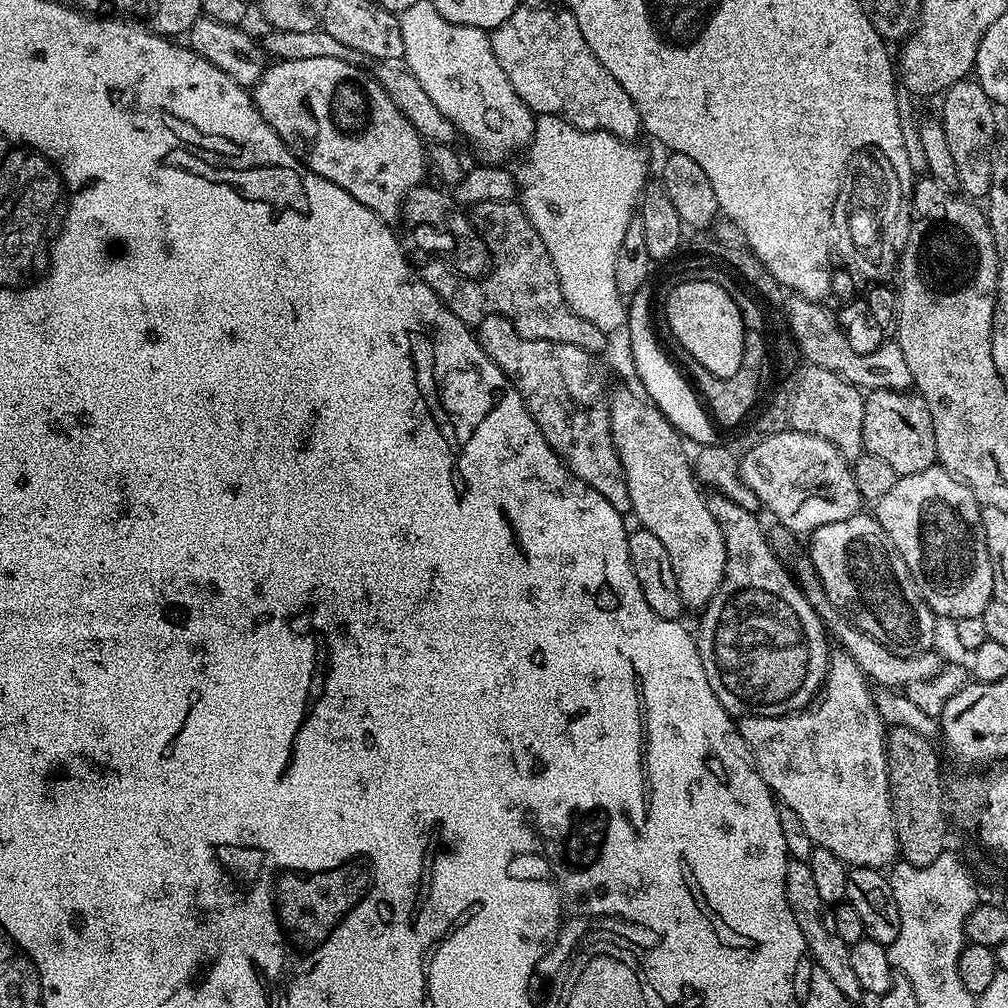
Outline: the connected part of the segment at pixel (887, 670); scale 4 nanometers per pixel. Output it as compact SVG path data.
M800 554L800 557L797 558L794 576L800 585L800 589L803 590L804 596L810 602L810 606L820 615L820 621L825 624L827 631L831 633L835 641L837 638L840 642L839 647L848 656L854 658L856 665L864 671L864 675L868 677L873 685L893 690L904 690L914 682L932 680L944 669L945 657L940 657L936 650L901 654L893 648L886 647L882 642L870 638L870 634L866 634L862 629L857 628L843 612L839 612L830 602L830 598L826 594L826 590L822 586L822 582L807 555Z

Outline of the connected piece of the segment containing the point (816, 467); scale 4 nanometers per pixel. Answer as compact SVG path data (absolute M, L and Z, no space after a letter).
M785 430L757 440L752 446L745 456L739 457L742 482L746 482L746 486L750 486L750 490L758 494L761 505L766 512L768 508L769 514L773 516L771 519L789 532L811 534L818 530L818 526L826 526L826 522L842 522L842 518L850 518L861 511L862 501L858 486L854 486L852 465L835 446L826 442L826 438Z

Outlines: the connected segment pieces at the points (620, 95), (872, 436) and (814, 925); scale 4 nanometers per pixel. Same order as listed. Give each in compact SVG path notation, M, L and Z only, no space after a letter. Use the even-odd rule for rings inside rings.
M549 6L547 8L519 7L506 18L498 27L491 29L492 49L498 58L502 70L506 70L506 78L510 78L510 86L526 102L526 106L533 113L542 116L558 116L570 122L575 128L583 132L609 132L620 140L635 141L636 135L641 135L642 125L640 115L630 102L630 94L618 86L618 81L606 66L594 58L594 50L586 46L586 38L582 38L582 30L578 30L578 22L574 14L570 14L563 6Z
M874 390L865 395L862 442L864 452L883 458L897 477L918 474L918 470L926 470L937 463L930 410L923 398L911 391Z
M793 859L789 861L785 886L790 910L794 918L798 918L798 926L806 938L808 953L812 955L812 959L818 966L822 966L822 970L826 970L826 974L830 974L830 982L834 982L834 986L842 990L846 999L853 1002L865 999L864 987L858 982L858 977L854 974L854 965L850 962L850 945L842 942L838 926L834 926L832 908L826 902L822 902L822 897L816 889L814 874L811 873L807 861Z

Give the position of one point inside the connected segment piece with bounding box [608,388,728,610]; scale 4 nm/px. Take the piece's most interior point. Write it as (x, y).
(665, 495)

